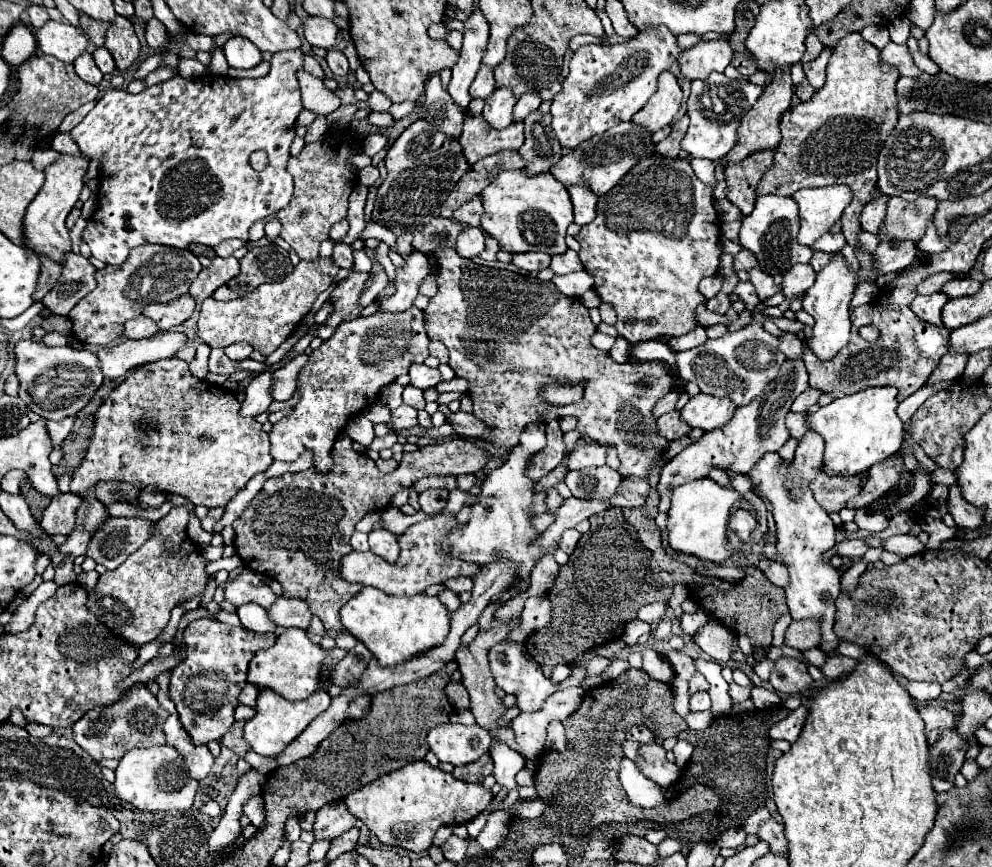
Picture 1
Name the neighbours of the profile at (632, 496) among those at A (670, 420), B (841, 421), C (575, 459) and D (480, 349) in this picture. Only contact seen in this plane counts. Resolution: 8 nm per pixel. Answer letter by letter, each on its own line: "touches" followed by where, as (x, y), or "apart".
A: apart
B: apart
C: apart
D: touches (635, 476)

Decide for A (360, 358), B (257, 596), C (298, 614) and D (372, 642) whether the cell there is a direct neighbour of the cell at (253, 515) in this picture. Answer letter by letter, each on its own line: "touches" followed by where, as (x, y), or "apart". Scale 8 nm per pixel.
A: touches (331, 458)
B: touches (255, 572)
C: touches (300, 599)
D: touches (344, 604)

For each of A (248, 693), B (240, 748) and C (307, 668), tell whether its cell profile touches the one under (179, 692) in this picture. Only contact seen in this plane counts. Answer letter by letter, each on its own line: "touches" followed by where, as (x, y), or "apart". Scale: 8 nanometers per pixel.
A: touches (239, 693)
B: touches (228, 730)
C: touches (254, 656)

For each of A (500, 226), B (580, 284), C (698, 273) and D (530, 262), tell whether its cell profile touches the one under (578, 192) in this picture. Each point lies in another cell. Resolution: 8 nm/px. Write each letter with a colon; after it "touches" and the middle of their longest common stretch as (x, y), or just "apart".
A: touches (571, 203)
B: apart
C: touches (595, 213)
D: apart

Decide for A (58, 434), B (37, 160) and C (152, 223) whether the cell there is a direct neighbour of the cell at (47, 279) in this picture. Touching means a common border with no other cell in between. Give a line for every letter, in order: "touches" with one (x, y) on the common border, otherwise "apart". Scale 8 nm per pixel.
A: apart
B: apart
C: apart

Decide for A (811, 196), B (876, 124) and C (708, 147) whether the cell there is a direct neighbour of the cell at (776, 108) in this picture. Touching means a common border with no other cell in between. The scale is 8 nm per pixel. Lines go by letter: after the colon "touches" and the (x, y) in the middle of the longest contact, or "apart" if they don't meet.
A: apart
B: touches (779, 126)
C: touches (741, 124)

